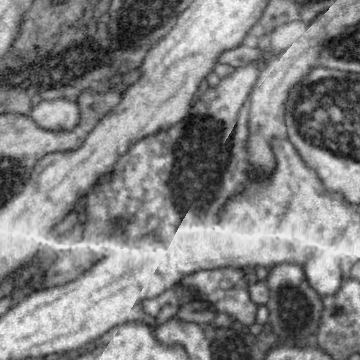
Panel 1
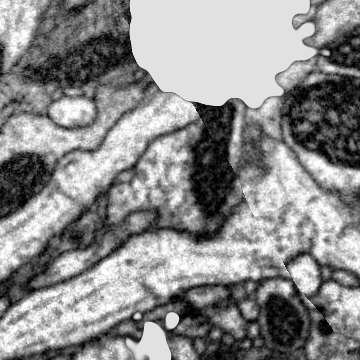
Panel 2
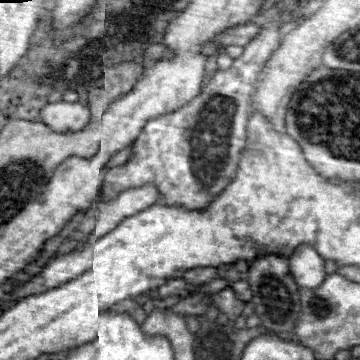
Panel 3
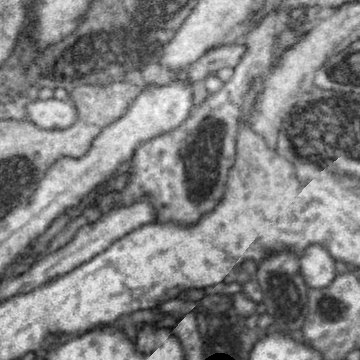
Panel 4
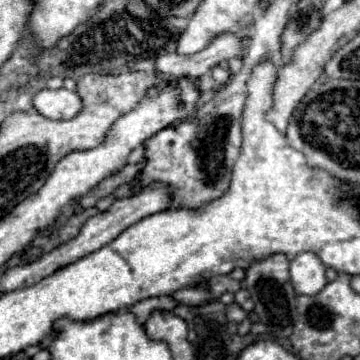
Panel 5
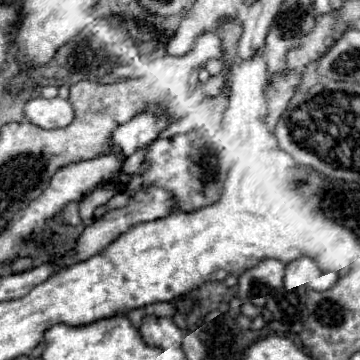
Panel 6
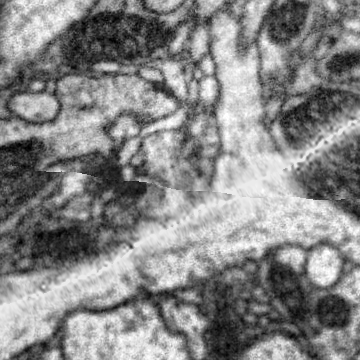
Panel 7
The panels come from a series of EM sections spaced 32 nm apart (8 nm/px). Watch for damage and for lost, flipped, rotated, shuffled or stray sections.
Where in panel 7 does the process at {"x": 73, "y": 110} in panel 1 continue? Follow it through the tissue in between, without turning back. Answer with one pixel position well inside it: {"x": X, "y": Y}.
{"x": 37, "y": 108}

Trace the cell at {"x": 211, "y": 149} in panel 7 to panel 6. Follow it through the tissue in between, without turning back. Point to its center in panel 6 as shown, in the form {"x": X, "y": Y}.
{"x": 194, "y": 166}

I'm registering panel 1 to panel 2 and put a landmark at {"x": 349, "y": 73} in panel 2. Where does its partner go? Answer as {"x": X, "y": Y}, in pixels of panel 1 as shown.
{"x": 354, "y": 69}

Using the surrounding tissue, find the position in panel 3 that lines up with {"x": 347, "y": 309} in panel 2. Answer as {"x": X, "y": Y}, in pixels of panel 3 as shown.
{"x": 351, "y": 304}

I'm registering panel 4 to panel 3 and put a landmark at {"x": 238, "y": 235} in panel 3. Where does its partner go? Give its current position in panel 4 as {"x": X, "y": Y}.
{"x": 229, "y": 257}

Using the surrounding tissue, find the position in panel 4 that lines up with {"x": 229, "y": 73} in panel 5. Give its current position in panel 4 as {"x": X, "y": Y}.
{"x": 219, "y": 83}

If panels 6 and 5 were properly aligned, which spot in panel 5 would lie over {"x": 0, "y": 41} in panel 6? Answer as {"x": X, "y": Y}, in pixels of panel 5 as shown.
{"x": 5, "y": 32}

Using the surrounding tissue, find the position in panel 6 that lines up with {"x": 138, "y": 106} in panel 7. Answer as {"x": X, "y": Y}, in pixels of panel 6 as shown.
{"x": 150, "y": 112}

